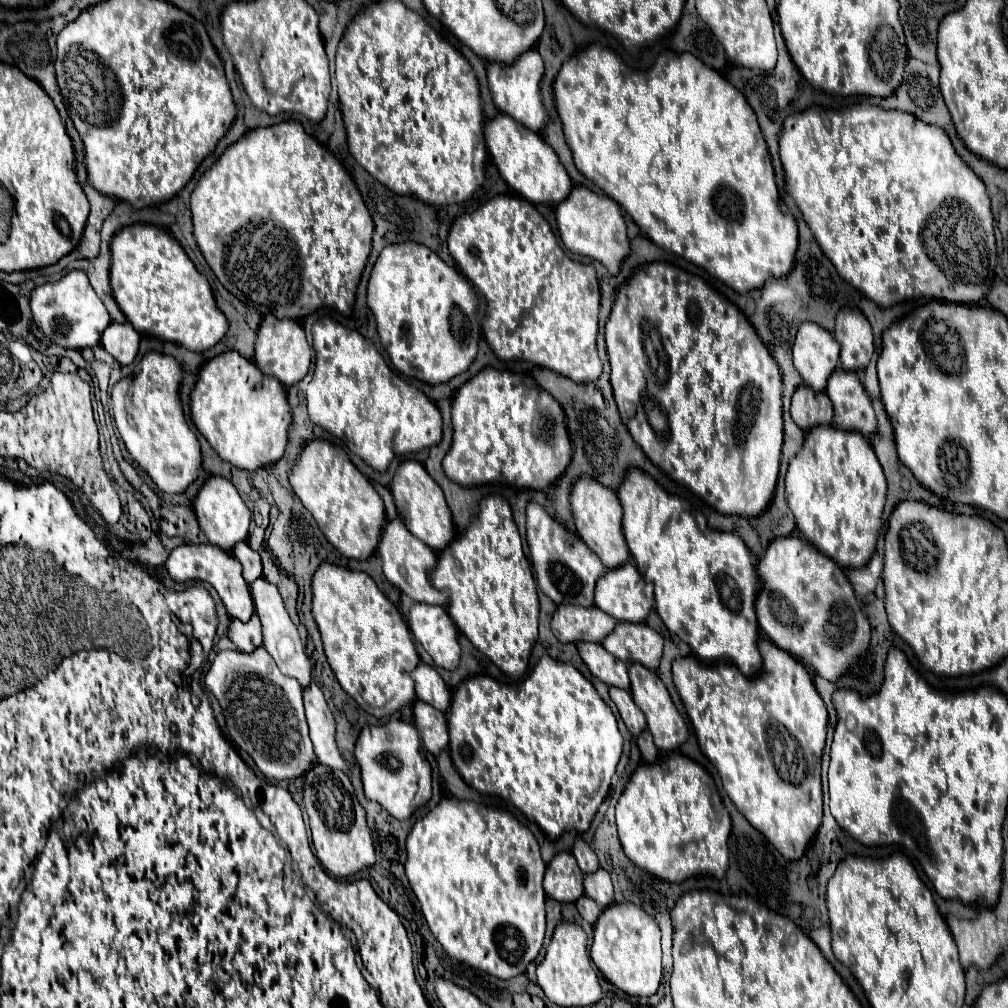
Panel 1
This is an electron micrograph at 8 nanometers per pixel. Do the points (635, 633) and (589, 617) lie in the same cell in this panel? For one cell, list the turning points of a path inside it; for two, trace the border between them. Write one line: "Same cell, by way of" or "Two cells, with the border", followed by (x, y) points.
Two cells, with the border (601, 643), (611, 632), (613, 632), (618, 621)

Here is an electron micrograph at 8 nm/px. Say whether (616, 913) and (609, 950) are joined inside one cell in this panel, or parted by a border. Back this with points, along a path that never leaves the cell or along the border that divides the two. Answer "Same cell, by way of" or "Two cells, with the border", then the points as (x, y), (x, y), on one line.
Same cell, by way of (601, 929), (602, 946)

